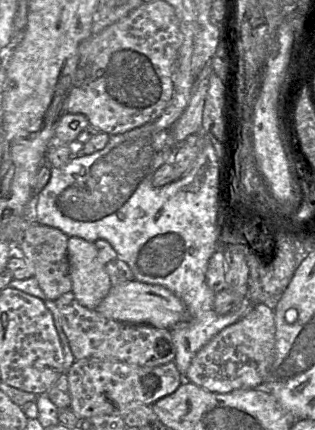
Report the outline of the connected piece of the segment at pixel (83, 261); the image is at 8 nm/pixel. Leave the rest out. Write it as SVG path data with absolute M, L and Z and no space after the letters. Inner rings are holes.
M70 237L67 245L71 292L82 306L96 310L111 288L96 246L79 237Z

